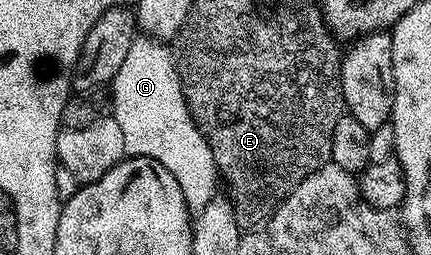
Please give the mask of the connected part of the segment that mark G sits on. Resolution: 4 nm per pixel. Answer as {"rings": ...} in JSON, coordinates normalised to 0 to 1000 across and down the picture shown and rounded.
{"rings":[[[339,133],[316,137],[309,180],[299,180],[290,247],[253,333],[253,357],[258,408],[267,420],[267,475],[290,537],[295,612],[341,612],[374,635],[374,651],[411,698],[436,835],[469,831],[483,792],[501,780],[499,733],[513,722],[513,694],[494,588],[434,420],[399,192],[376,157]]]}

